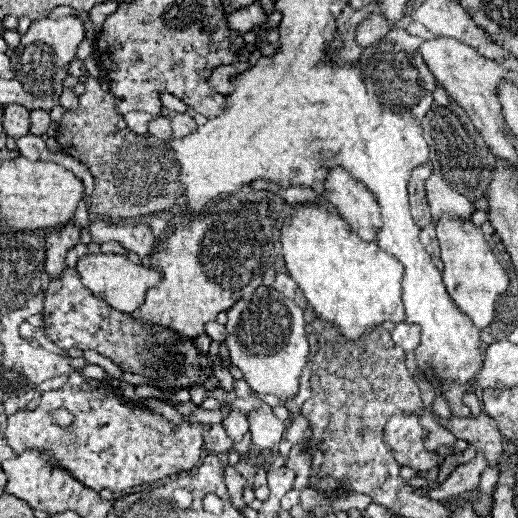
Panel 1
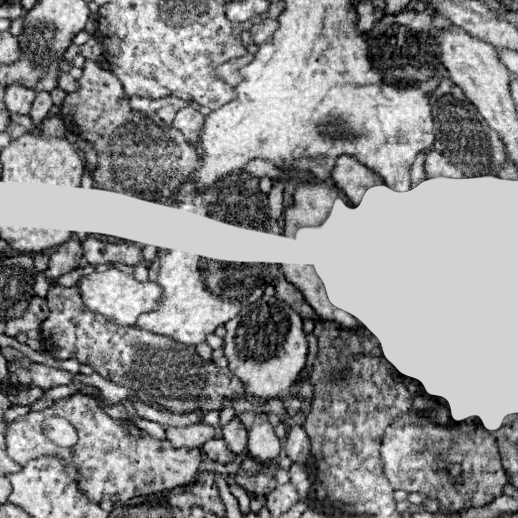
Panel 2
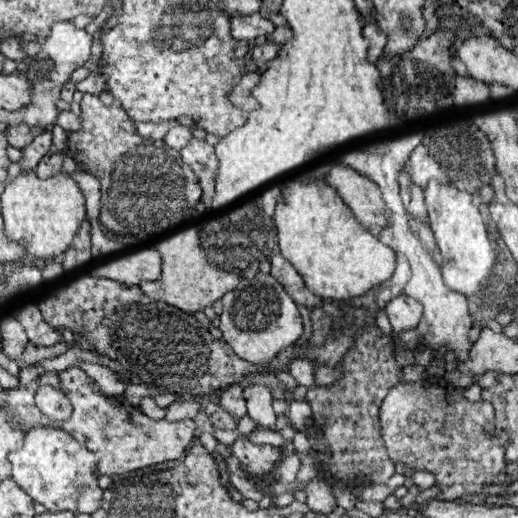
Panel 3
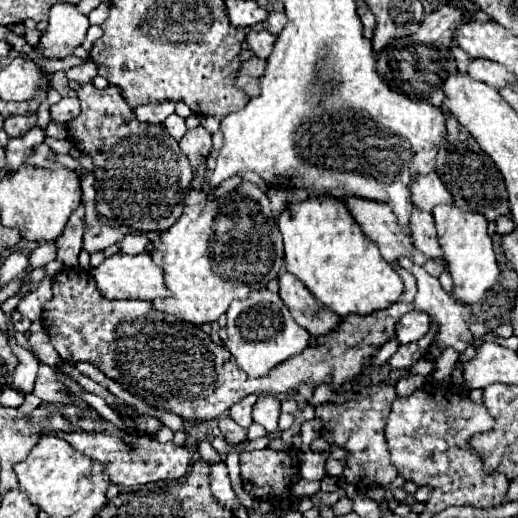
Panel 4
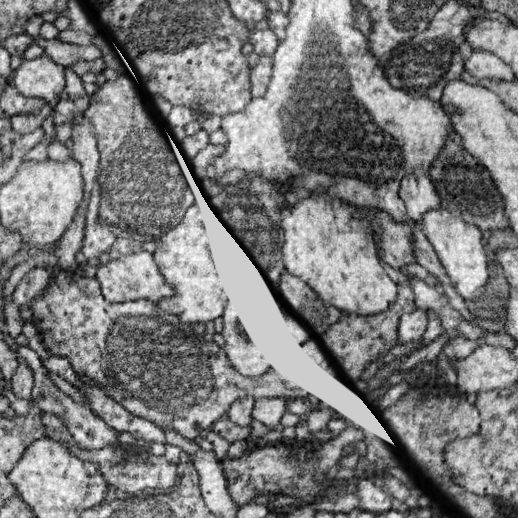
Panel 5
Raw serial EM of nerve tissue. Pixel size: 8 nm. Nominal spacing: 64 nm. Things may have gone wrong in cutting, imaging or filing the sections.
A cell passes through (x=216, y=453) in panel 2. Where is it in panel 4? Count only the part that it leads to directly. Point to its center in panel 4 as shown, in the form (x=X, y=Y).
(x=235, y=434)

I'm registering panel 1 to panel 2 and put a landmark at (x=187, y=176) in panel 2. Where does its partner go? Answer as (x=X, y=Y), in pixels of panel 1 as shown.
(x=185, y=194)

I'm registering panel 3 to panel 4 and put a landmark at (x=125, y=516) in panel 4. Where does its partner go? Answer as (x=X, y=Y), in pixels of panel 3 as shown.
(x=120, y=504)

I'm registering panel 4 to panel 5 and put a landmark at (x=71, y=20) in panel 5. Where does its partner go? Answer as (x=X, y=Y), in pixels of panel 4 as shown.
(x=57, y=30)

